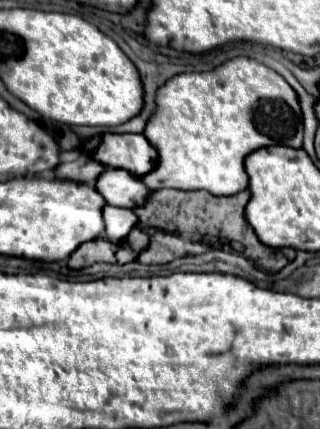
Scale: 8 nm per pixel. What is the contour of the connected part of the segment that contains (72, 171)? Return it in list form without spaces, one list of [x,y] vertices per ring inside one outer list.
[[[81,155],[79,159],[71,161],[71,163],[59,163],[53,173],[57,179],[71,179],[71,181],[79,181],[79,183],[87,183],[87,185],[95,185],[97,177],[103,173],[103,165],[89,159],[87,155]]]

